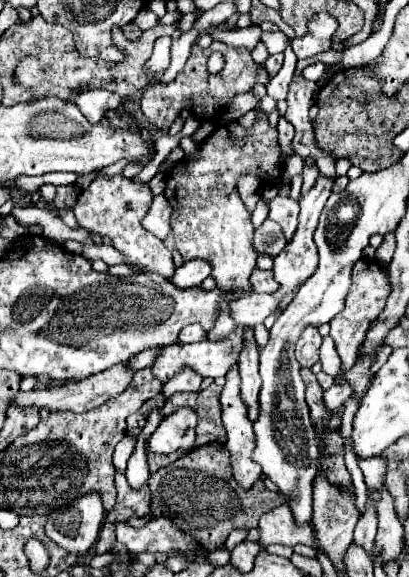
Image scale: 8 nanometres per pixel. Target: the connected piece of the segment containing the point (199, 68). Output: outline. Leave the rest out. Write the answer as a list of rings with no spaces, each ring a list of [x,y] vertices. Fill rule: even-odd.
[[[214,42],[210,48],[202,50],[200,46],[192,46],[192,54],[184,66],[184,70],[176,76],[176,80],[172,80],[170,84],[160,84],[160,82],[154,82],[152,86],[148,86],[140,98],[140,108],[144,112],[144,116],[160,130],[160,132],[168,131],[168,128],[172,126],[172,122],[176,120],[178,112],[182,108],[188,108],[192,110],[194,118],[200,120],[200,122],[208,122],[208,120],[214,120],[218,118],[232,102],[232,98],[236,94],[242,94],[242,92],[250,92],[250,88],[256,84],[256,82],[262,82],[266,84],[270,80],[270,74],[266,72],[264,64],[256,64],[250,56],[250,50],[246,48],[233,48],[222,44],[222,42]],[[212,48],[224,52],[226,56],[226,66],[218,74],[218,76],[212,76],[208,70],[206,70],[206,58],[208,54],[212,52]]]

